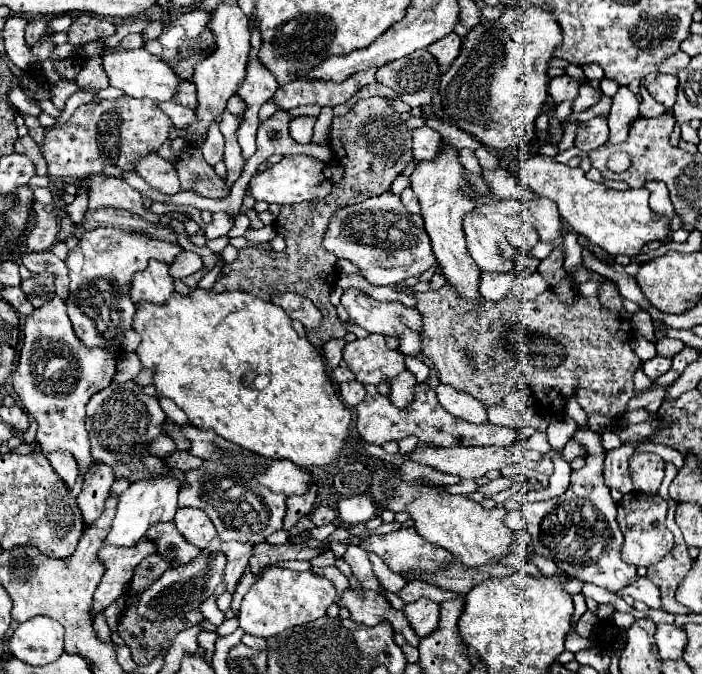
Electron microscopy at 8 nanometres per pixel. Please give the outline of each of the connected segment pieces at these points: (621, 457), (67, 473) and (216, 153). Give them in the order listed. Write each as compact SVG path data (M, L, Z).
M628 440L622 446L618 446L606 454L604 480L610 488L620 490L622 494L630 494L634 490L632 480L630 480L630 470L628 470L628 462L630 462L630 456L634 454L634 450L636 450L634 442Z
M68 452L48 454L48 460L50 460L52 468L56 470L56 474L66 482L66 486L68 486L68 488L74 488L74 482L76 482L76 476L78 476L76 460L74 460Z
M210 124L208 138L202 144L202 154L204 159L210 162L212 167L223 158L224 147L224 137L222 132L220 132L220 128L218 128L218 124Z

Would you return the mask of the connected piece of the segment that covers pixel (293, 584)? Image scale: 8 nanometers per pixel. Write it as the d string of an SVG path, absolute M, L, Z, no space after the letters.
M270 568L246 592L240 606L238 622L246 634L264 636L264 638L278 636L282 630L290 626L300 626L324 616L326 608L334 604L334 598L336 598L336 586L328 578L316 576L312 572Z

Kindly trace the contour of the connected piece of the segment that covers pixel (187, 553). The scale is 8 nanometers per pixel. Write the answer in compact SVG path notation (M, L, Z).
M174 522L154 524L148 528L146 536L148 536L148 540L154 540L156 552L162 552L162 556L166 556L170 560L172 568L190 564L190 560L194 560L194 556L198 556L198 552L200 552L198 548L194 548L190 542L186 542L180 536Z

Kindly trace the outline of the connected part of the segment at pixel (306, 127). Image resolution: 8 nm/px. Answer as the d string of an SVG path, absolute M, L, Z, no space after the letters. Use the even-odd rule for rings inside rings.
M298 116L290 122L290 136L300 142L300 144L308 144L314 132L314 124L316 124L316 116Z

